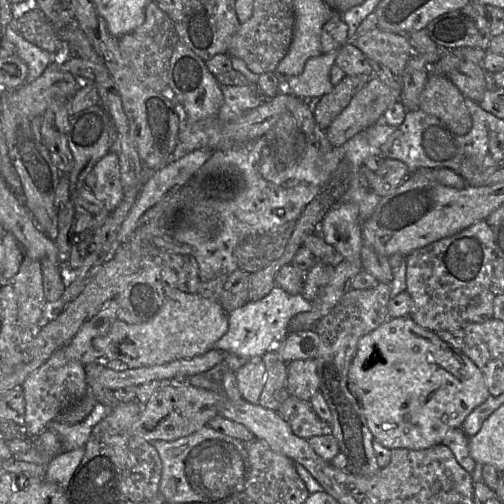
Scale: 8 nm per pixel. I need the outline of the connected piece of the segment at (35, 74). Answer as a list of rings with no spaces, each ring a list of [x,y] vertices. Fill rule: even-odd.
[[[9,24],[6,27],[5,35],[8,42],[14,46],[16,55],[27,65],[28,72],[24,83],[37,79],[52,62],[52,55],[25,40]]]

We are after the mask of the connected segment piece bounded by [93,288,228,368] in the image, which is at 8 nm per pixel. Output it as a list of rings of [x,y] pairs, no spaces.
[[[175,288],[165,296],[162,307],[150,320],[128,324],[116,319],[106,335],[93,340],[93,346],[102,354],[103,361],[120,360],[129,368],[139,368],[203,355],[227,330],[228,313],[219,302]]]

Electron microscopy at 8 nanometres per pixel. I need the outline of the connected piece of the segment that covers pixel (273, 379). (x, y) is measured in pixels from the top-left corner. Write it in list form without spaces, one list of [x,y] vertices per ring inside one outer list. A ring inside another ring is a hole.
[[[268,350],[261,357],[265,367],[264,386],[257,404],[277,411],[289,396],[287,391],[287,363],[284,363],[274,350]]]

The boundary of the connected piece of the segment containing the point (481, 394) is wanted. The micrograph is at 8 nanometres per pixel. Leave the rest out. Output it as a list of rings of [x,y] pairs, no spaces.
[[[410,317],[388,318],[385,323],[359,339],[355,356],[348,371],[348,387],[361,404],[373,440],[388,450],[421,450],[440,444],[449,430],[460,428],[470,412],[490,396],[482,372],[462,350],[455,349],[445,343],[435,332],[420,327]]]

